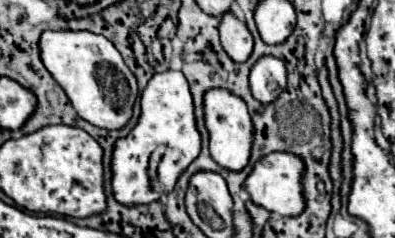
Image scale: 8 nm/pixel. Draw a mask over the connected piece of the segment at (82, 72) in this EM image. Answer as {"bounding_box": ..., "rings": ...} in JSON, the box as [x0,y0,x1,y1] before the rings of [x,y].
{"bounding_box":[39,30,137,130],"rings":[[[45,30],[39,38],[39,54],[49,74],[65,90],[79,118],[107,130],[119,130],[127,124],[127,120],[133,114],[133,104],[137,98],[137,82],[131,70],[125,66],[117,48],[105,36],[93,34],[89,30]]]}

